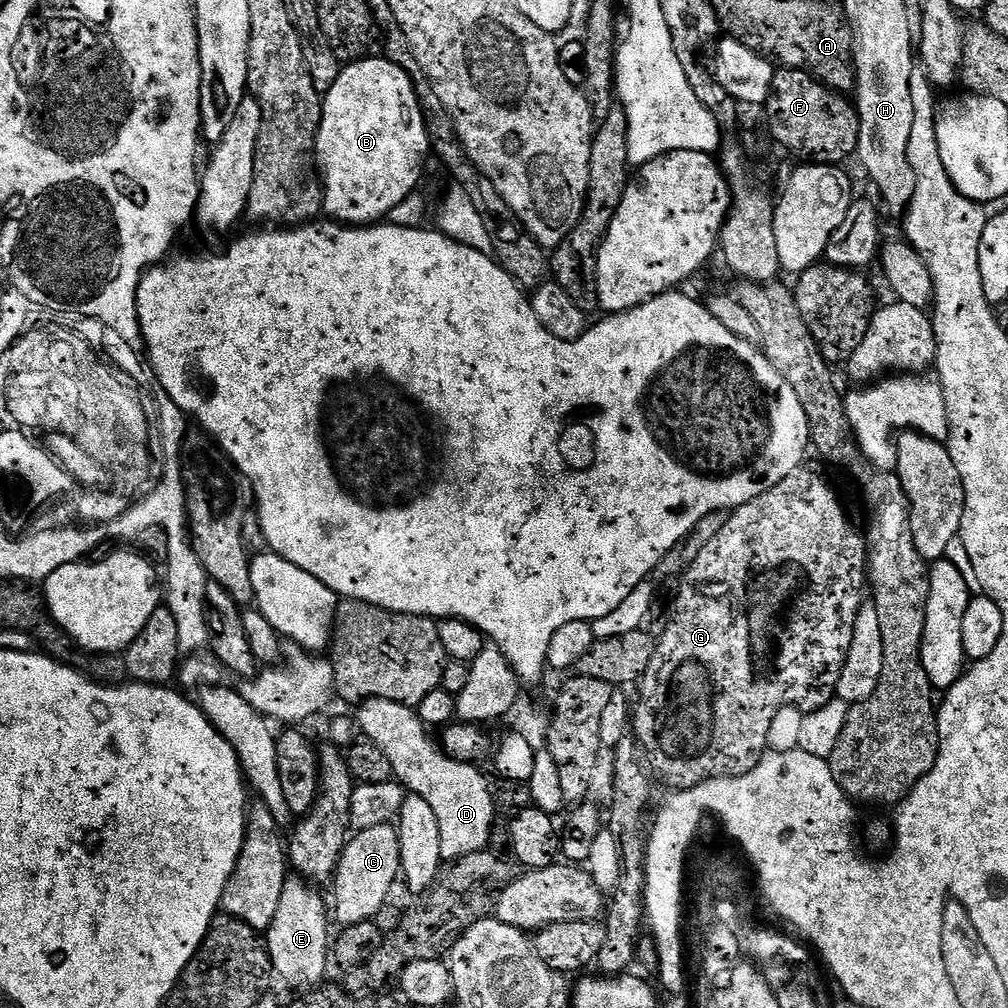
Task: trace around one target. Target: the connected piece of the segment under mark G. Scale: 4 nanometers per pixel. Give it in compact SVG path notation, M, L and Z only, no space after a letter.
M808 466L794 470L790 478L782 478L778 486L766 490L766 494L758 494L758 498L754 498L749 504L743 504L729 515L726 526L722 526L722 530L718 530L718 534L714 534L714 538L706 542L694 566L683 573L676 601L672 604L672 613L668 616L668 629L659 633L654 658L650 658L650 666L638 685L640 701L635 701L630 728L650 768L652 763L651 771L660 775L662 783L669 784L669 789L683 790L707 780L750 774L750 770L758 766L764 753L769 751L767 735L770 734L770 724L778 710L792 705L807 714L826 706L834 699L838 678L850 650L850 638L854 638L854 622L858 618L858 610L866 602L867 571L868 550L861 529L859 532L848 521L848 516L844 513L835 490L828 485L827 478L811 472Z

